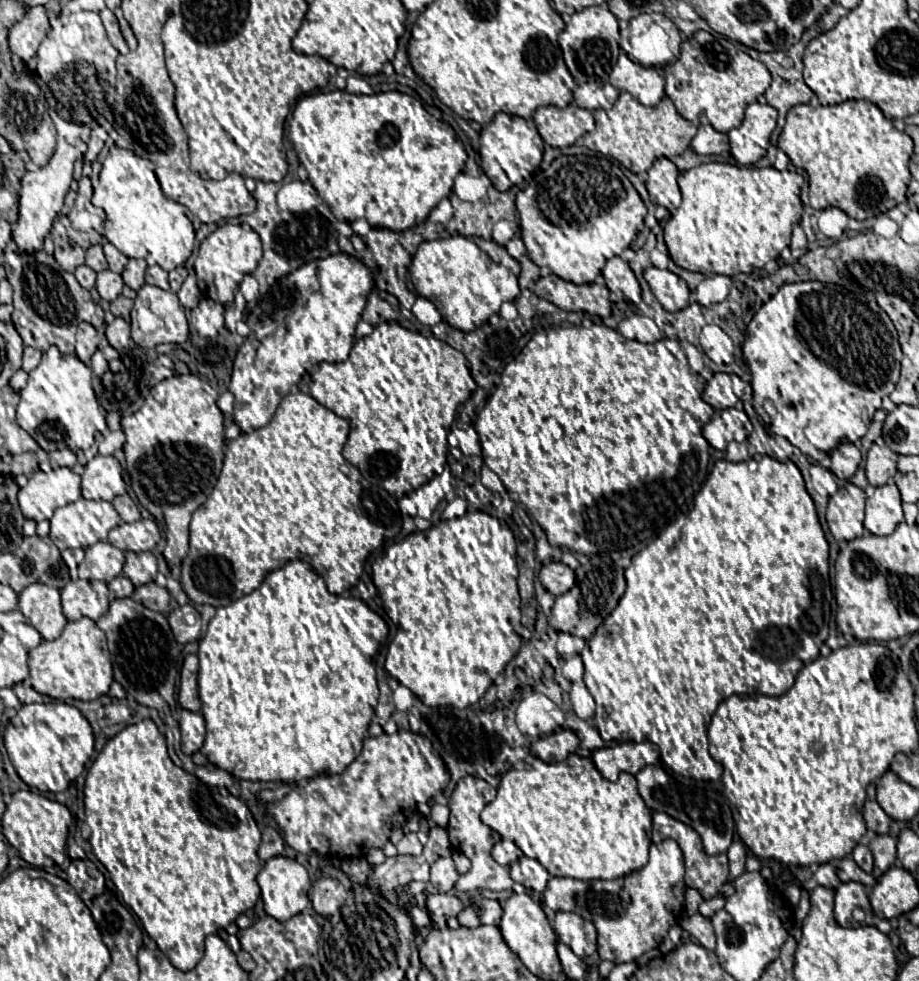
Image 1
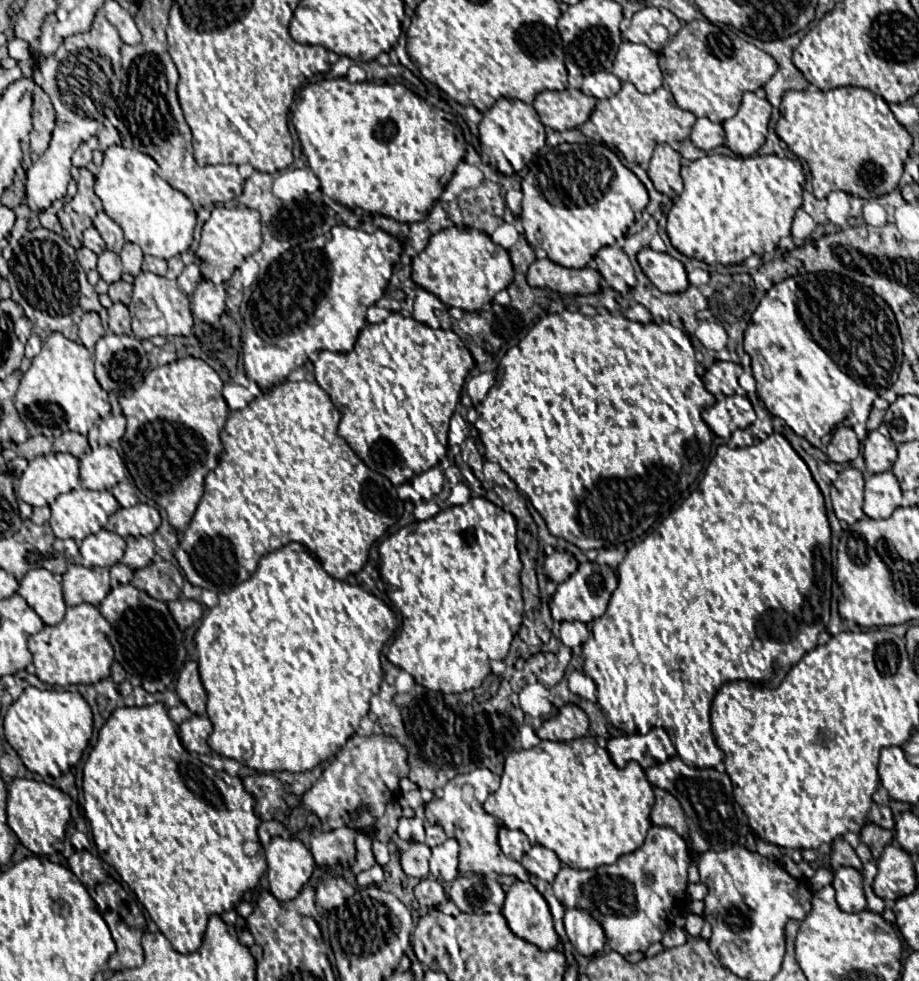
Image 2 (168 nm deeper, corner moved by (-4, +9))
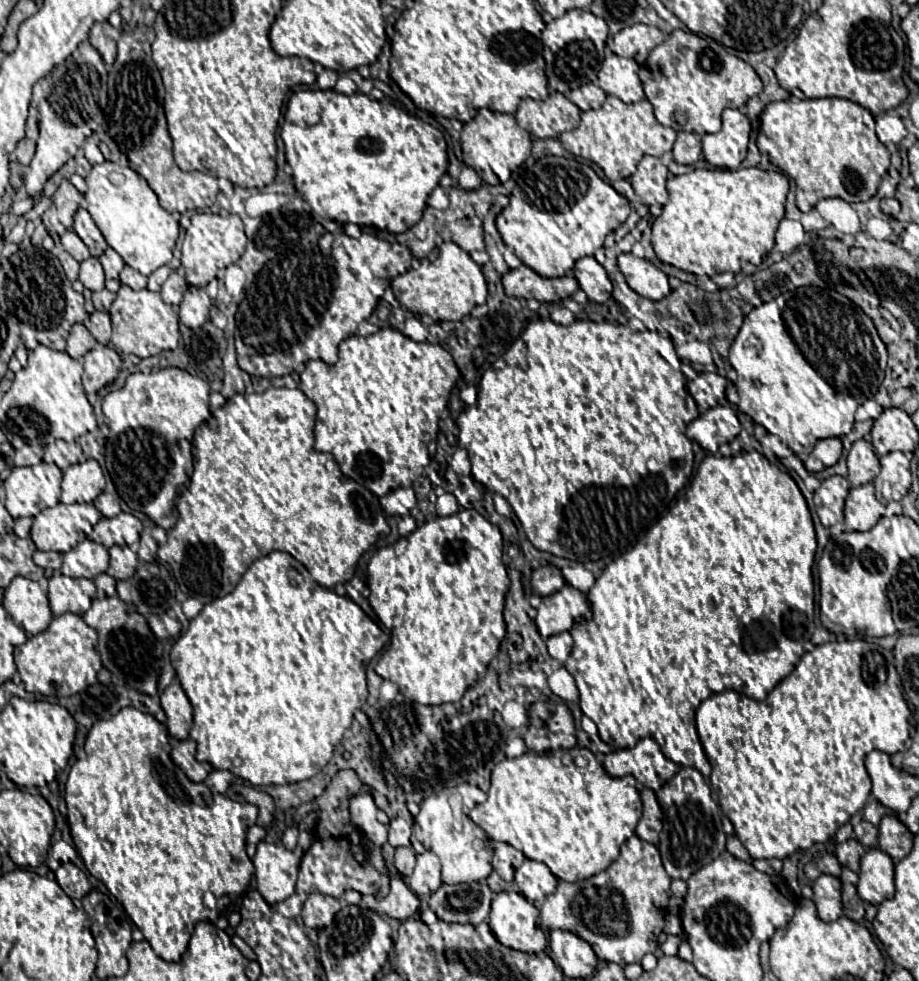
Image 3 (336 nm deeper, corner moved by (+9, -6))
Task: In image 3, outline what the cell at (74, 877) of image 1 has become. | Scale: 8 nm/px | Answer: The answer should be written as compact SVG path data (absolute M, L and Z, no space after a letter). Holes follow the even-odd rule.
M64 863L55 871L55 878L70 899L82 899L92 890L88 877L72 863Z

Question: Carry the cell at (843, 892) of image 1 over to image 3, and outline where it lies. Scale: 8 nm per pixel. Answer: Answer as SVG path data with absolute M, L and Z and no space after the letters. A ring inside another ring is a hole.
M820 875L814 883L814 903L818 907L818 917L822 921L836 921L842 913L842 883L838 877Z

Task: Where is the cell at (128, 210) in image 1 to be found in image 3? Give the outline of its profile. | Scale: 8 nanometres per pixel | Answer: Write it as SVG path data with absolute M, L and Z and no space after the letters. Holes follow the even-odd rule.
M106 161L92 167L92 173L86 177L86 185L88 191L84 197L88 213L94 223L98 223L106 243L126 261L126 265L134 267L142 275L150 275L172 261L180 225L172 213L160 207L156 193L136 171Z

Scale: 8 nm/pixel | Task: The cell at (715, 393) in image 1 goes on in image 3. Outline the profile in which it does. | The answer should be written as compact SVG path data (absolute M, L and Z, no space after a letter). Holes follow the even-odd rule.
M700 373L687 383L687 389L700 411L704 412L719 404L728 404L725 396L727 379L717 373Z

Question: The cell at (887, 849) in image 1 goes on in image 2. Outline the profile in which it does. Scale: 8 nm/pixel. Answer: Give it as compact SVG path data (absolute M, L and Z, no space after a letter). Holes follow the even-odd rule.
M865 824L863 828L861 828L861 832L859 832L859 838L861 838L861 842L865 844L865 846L869 846L869 850L873 852L873 856L875 856L875 860L881 856L881 852L883 852L883 848L887 846L887 844L891 844L893 842L893 830L885 830L885 828L879 828L879 826L875 826L875 824Z

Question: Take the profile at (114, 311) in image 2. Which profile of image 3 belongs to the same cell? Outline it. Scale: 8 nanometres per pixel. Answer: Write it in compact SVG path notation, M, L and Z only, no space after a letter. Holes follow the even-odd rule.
M94 311L90 315L90 333L98 343L108 345L110 343L110 333L112 333L110 315L104 313L104 311Z

